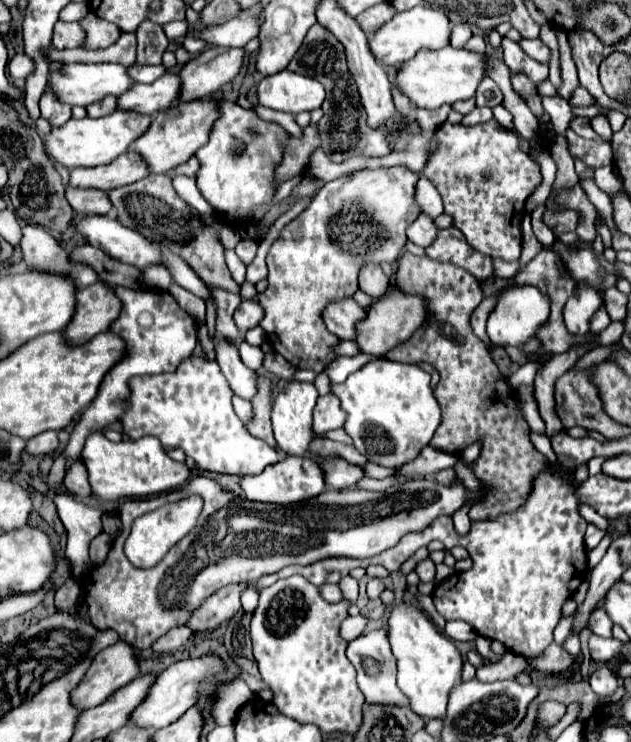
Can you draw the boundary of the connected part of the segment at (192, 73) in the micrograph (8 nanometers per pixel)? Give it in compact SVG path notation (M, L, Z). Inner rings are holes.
M212 46L200 52L180 70L180 78L184 78L184 100L212 96L238 76L242 62L244 48Z

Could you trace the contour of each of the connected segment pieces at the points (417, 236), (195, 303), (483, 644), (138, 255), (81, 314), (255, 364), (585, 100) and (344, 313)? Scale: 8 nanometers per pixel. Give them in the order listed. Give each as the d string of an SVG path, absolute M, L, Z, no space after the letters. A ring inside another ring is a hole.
M420 214L406 230L406 236L412 244L416 246L422 246L422 248L428 248L434 244L436 236L438 236L438 226L434 224L434 220L428 216L428 214Z
M172 284L172 286L168 288L168 292L176 298L176 302L180 304L182 310L186 310L186 312L188 312L194 320L198 320L200 324L204 322L204 316L206 316L206 304L204 304L202 298L198 298L198 296L194 296L192 292L180 288L178 284Z
M478 635L475 641L477 652L482 658L489 660L490 662L498 662L502 659L501 655L494 654L490 649L491 640L483 636Z
M110 214L84 216L74 226L84 240L124 264L132 264L140 270L148 264L160 264L158 248L152 246L140 232L126 228Z
M102 282L82 288L76 294L76 300L76 316L64 330L64 334L68 336L68 344L84 344L96 334L108 332L112 322L116 322L122 312L122 300L112 288Z
M243 341L239 346L240 358L242 362L250 368L250 370L260 370L262 366L262 358L264 358L264 352L260 348L254 348L250 346L246 341Z
M578 86L578 88L574 90L574 94L572 94L572 98L570 98L568 102L570 102L572 108L578 108L578 106L592 106L592 104L594 104L594 98L586 92L586 88Z
M354 298L340 300L330 304L324 310L324 322L326 326L340 336L342 340L356 340L356 326L366 318L366 310L360 308Z

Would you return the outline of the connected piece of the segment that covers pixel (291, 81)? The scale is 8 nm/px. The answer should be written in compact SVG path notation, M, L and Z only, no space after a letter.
M282 70L274 76L268 76L258 84L260 104L278 112L310 112L322 106L324 96L324 86L318 80L294 74L290 70Z

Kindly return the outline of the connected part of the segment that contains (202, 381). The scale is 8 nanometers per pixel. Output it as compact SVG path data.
M190 356L172 374L132 378L130 390L130 408L120 422L124 434L134 440L156 436L164 448L182 448L186 456L194 458L198 468L220 474L256 474L268 464L278 462L276 450L250 436L234 414L230 402L232 390L216 360L210 362L204 356Z

